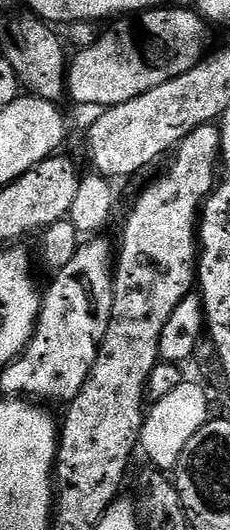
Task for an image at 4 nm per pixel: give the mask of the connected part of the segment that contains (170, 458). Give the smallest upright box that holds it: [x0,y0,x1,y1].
[139,380,210,472]

